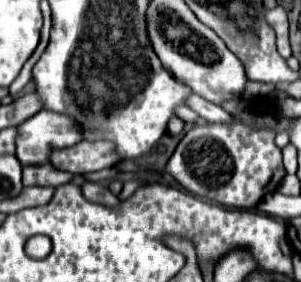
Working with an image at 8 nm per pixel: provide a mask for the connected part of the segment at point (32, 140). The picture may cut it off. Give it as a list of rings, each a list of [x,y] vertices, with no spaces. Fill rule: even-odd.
[[[40,110],[30,120],[22,122],[22,126],[18,126],[16,158],[20,160],[22,166],[44,164],[44,162],[48,162],[52,150],[74,146],[80,140],[84,140],[84,138],[80,138],[80,130],[76,130],[76,122],[72,122],[72,118],[68,118],[68,114],[56,114],[52,110]]]

